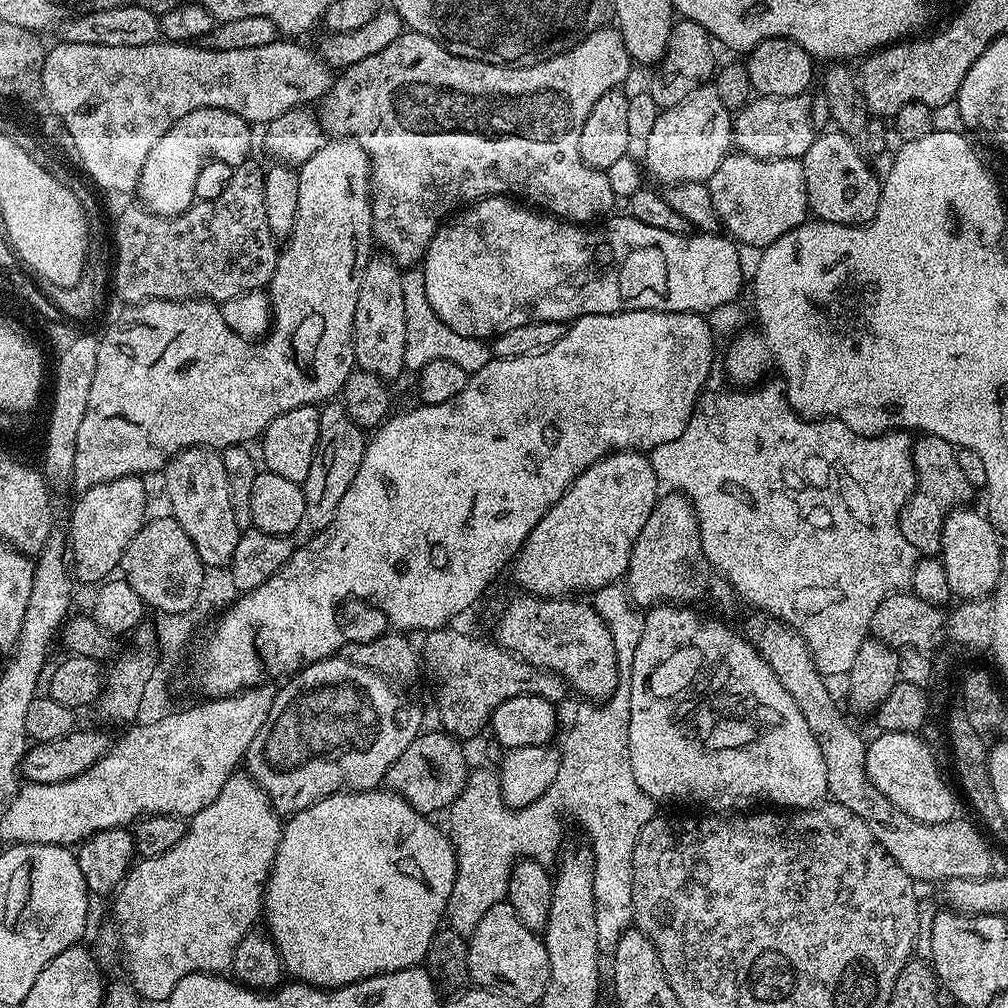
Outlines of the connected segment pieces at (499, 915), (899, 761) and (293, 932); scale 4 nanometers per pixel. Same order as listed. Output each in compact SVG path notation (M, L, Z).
M507 902L490 906L468 941L468 979L473 985L535 1005L550 982L550 958L543 939L531 932Z
M886 732L867 741L866 770L870 782L882 790L886 798L898 810L910 818L927 824L937 824L953 819L956 812L956 796L950 785L944 781L932 752L915 732Z
M345 790L343 792L335 792L332 796L322 798L316 804L310 805L306 810L289 815L286 823L282 828L282 835L280 837L280 845L278 846L278 854L274 858L272 863L272 870L268 874L268 887L264 890L264 907L262 909L262 920L266 925L266 931L273 940L276 941L276 945L280 948L280 957L284 959L284 967L289 977L295 978L297 981L305 984L312 984L315 988L341 988L347 984L353 984L354 982L362 982L369 980L371 976L380 976L383 972L397 972L403 968L415 968L427 957L430 950L430 942L434 938L434 934L440 931L442 927L442 921L446 916L446 909L448 907L448 899L450 898L450 890L454 890L454 878L456 877L456 852L452 848L452 841L443 831L440 832L431 824L429 817L425 813L414 810L414 806L410 806L403 800L400 795L391 790L369 790L367 792L353 792L351 790Z

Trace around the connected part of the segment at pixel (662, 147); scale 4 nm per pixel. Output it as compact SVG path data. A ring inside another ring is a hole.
M711 83L694 90L694 94L678 102L678 106L663 109L658 122L654 122L654 130L650 130L650 134L642 142L642 164L647 175L661 180L664 186L707 182L714 170L718 170L720 163L729 156L733 147L733 119L733 113L726 106L722 106L718 90Z

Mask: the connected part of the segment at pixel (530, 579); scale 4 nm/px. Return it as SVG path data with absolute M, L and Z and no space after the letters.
M609 452L594 466L582 470L569 486L568 492L554 502L552 509L530 530L527 542L520 549L515 561L516 580L525 593L533 596L564 598L569 594L597 592L602 586L615 584L627 573L630 554L646 518L654 510L658 489L654 466L643 452Z

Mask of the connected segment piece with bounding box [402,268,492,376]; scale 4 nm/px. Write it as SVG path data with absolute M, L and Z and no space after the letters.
M410 268L404 272L402 282L402 296L405 303L406 315L406 354L404 355L405 367L413 372L418 372L429 364L430 360L444 360L457 363L462 370L471 376L482 369L492 359L491 347L480 339L466 338L458 334L436 314L426 298L425 276L418 268Z

